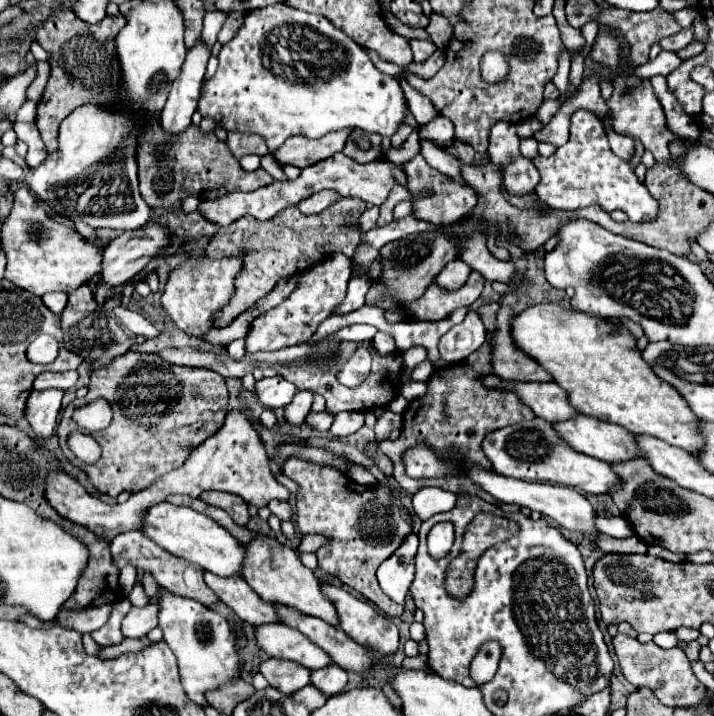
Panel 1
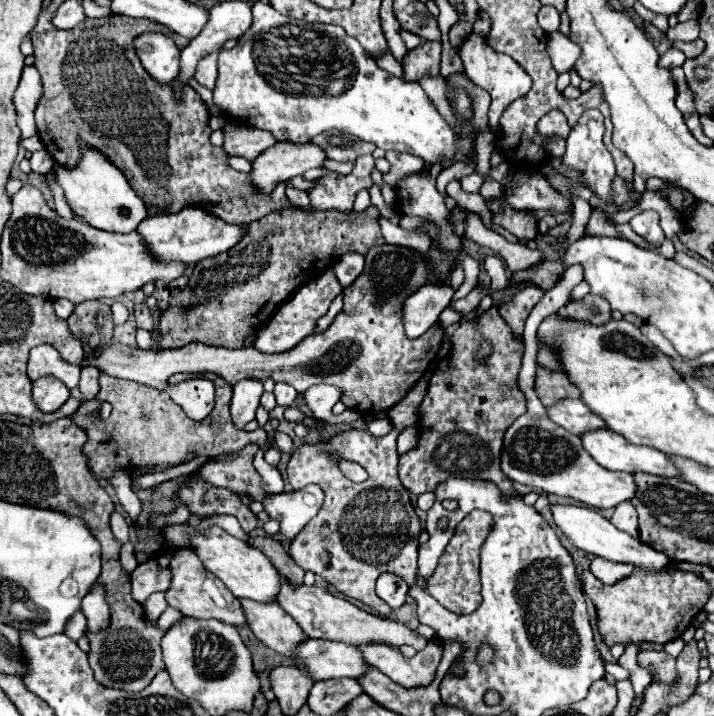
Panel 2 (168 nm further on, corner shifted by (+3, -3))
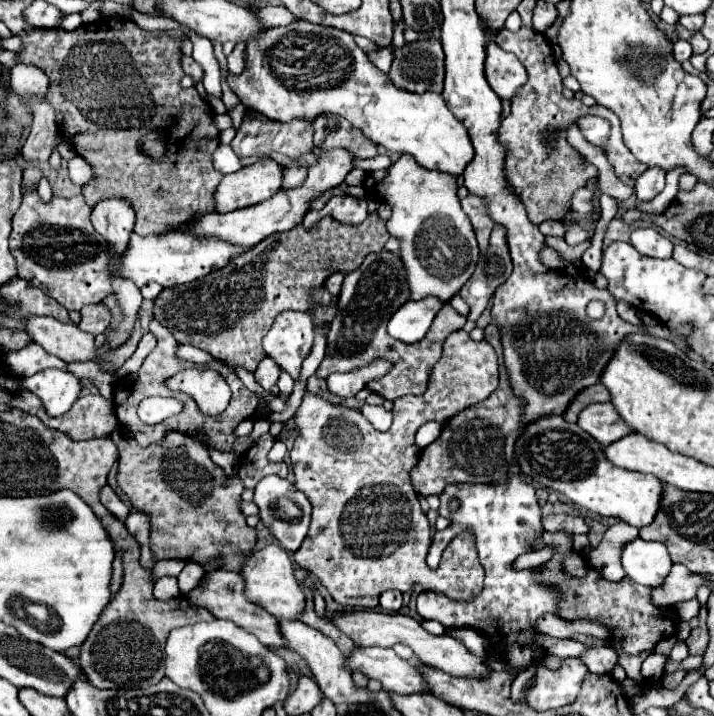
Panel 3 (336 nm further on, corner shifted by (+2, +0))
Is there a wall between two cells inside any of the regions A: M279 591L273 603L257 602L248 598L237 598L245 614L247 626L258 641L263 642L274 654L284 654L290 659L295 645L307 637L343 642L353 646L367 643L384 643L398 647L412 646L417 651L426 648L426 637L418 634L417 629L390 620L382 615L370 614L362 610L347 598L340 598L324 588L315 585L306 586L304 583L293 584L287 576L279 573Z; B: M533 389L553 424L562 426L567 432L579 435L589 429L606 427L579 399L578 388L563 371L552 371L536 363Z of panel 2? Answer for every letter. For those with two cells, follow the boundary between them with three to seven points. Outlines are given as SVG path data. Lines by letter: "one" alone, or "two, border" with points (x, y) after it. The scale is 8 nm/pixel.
A: two, border (275, 600), (301, 628), (306, 637)
B: two, border (578, 399), (563, 397), (556, 399), (545, 407)

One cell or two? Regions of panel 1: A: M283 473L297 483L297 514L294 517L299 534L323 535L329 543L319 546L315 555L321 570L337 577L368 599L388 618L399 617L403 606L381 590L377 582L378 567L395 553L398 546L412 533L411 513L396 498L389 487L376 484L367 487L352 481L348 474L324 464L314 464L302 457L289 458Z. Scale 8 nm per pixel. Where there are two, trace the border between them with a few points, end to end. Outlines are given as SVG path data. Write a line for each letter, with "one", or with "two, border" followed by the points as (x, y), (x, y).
A: one

